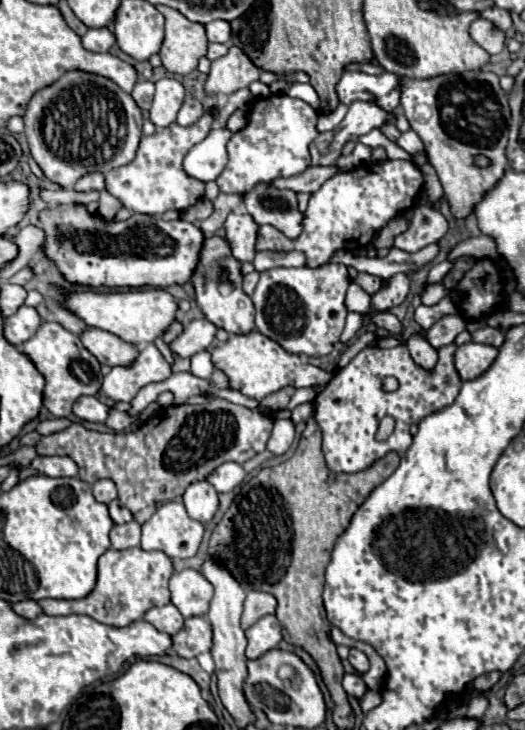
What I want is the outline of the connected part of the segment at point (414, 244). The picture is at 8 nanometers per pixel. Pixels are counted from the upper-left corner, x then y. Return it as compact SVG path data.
M416 206L406 232L396 236L394 246L404 252L418 252L428 244L438 242L448 230L446 218L428 206Z

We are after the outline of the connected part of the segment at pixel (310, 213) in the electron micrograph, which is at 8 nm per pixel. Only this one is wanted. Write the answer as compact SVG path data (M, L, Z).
M384 160L372 166L350 170L348 174L336 174L313 193L302 218L302 234L298 238L286 238L276 228L258 228L256 250L270 252L304 252L306 266L324 266L338 250L362 250L372 244L374 236L396 216L416 206L424 188L422 172L410 160Z

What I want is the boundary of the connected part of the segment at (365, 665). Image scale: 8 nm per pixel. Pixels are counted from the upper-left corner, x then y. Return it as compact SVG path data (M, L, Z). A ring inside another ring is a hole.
M350 648L350 656L348 656L348 660L350 660L350 664L352 664L360 674L368 672L368 668L370 668L370 662L368 662L366 654L360 652L360 650L356 650L356 648Z

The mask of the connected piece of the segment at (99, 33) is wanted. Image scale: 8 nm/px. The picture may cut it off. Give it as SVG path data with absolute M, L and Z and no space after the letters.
M90 28L90 30L82 36L84 48L86 48L86 50L92 50L92 52L108 52L114 42L116 42L116 38L114 38L114 34L112 34L108 28L102 28L102 30Z

